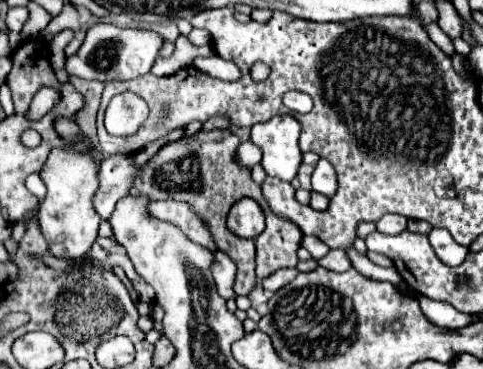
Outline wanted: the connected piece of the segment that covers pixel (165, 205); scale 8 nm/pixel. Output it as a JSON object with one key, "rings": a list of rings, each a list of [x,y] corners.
{"rings":[[[153,201],[149,205],[149,213],[157,219],[165,219],[165,221],[175,223],[191,241],[195,241],[195,243],[211,249],[211,251],[217,251],[215,239],[209,233],[205,221],[189,207],[189,203],[183,203],[183,201]]]}

